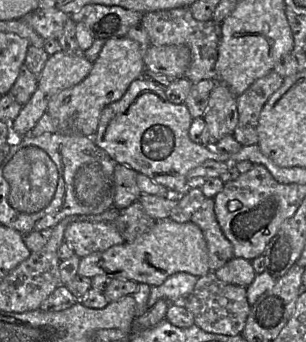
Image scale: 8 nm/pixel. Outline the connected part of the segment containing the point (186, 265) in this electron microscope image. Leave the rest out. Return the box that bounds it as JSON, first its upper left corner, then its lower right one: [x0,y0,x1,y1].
[77,217,210,287]

